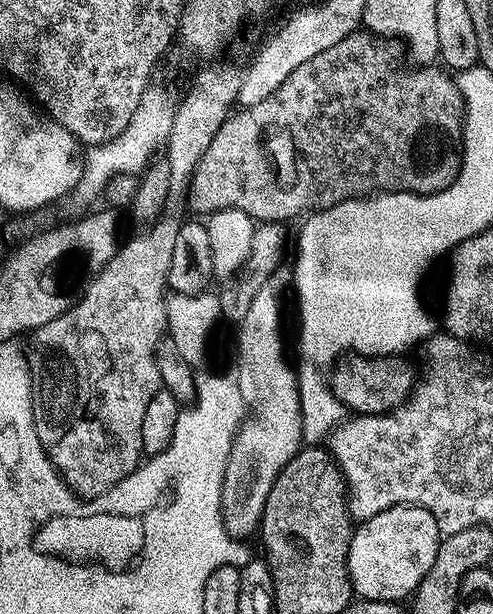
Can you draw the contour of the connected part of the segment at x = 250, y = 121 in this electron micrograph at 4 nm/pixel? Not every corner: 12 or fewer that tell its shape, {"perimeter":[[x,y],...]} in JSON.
{"perimeter":[[371,31],[233,112],[196,215],[440,193],[464,101]]}

